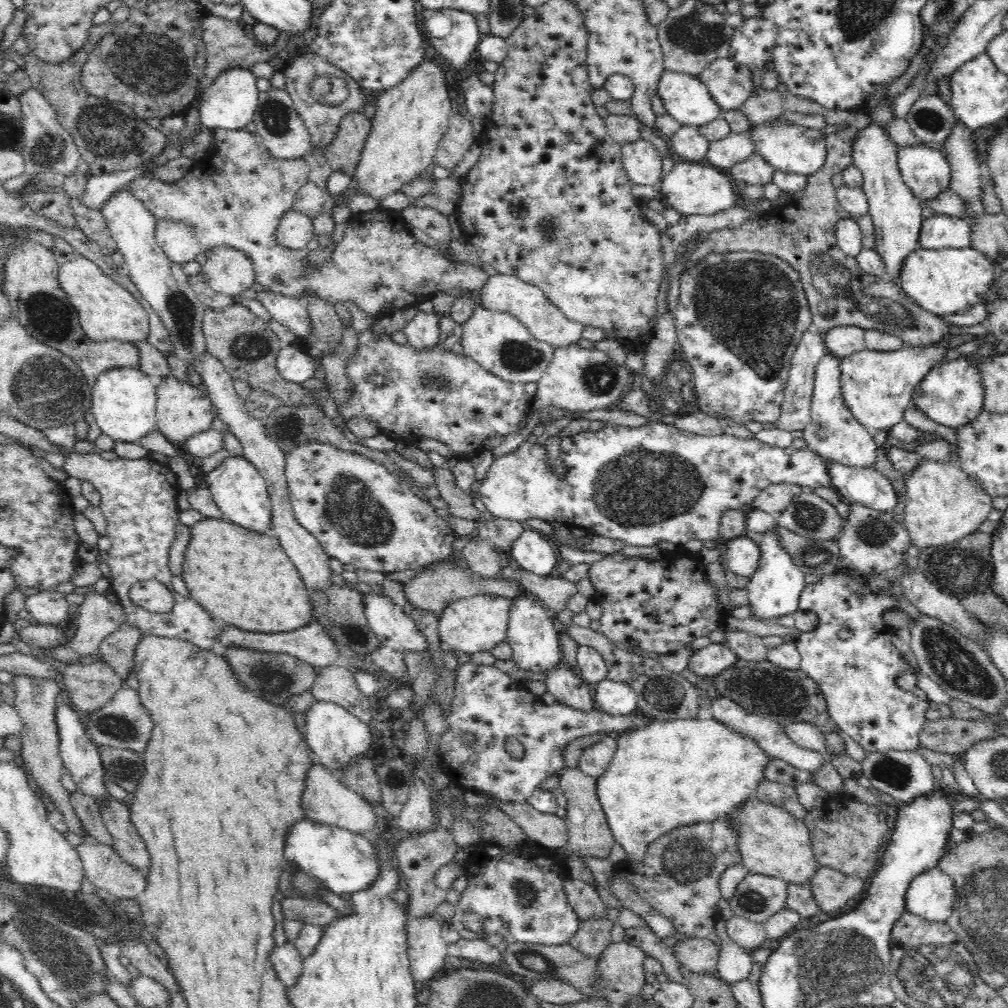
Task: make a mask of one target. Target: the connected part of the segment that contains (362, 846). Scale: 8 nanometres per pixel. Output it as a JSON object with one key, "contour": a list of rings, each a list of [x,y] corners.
{"contour":[[[308,818],[292,824],[284,844],[284,862],[286,868],[290,866],[298,868],[316,882],[324,884],[336,896],[352,894],[362,888],[368,888],[380,874],[378,854],[366,838],[346,828],[332,824],[318,824]]]}

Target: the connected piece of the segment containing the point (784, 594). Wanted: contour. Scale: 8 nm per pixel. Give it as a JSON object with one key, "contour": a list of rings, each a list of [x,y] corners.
{"contour":[[[756,508],[748,510],[748,524],[746,524],[744,536],[748,540],[752,540],[754,544],[758,544],[758,548],[760,548],[760,566],[748,584],[752,614],[760,620],[774,622],[778,616],[798,612],[800,610],[800,596],[808,588],[808,584],[804,582],[806,574],[800,570],[800,566],[792,560],[792,556],[782,546],[776,516],[756,510]]]}

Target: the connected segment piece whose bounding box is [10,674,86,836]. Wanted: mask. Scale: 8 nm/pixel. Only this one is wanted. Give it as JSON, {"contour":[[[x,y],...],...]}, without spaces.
{"contour":[[[14,674],[12,676],[12,692],[14,692],[14,710],[18,712],[20,720],[24,722],[24,730],[22,730],[22,756],[26,760],[26,772],[32,778],[32,784],[36,786],[36,790],[44,796],[50,796],[56,804],[58,816],[64,816],[68,830],[74,834],[82,834],[86,836],[74,806],[70,802],[70,792],[62,786],[62,776],[66,772],[64,768],[64,760],[60,758],[60,736],[58,736],[58,724],[56,724],[56,698],[58,692],[62,692],[56,684],[56,680],[48,680],[48,678],[34,678],[34,676],[26,676],[26,674]]]}

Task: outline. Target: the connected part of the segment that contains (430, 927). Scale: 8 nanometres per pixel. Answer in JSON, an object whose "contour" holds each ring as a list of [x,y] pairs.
{"contour":[[[436,916],[408,920],[408,954],[414,980],[430,984],[444,970],[448,944],[442,938],[444,922]]]}

